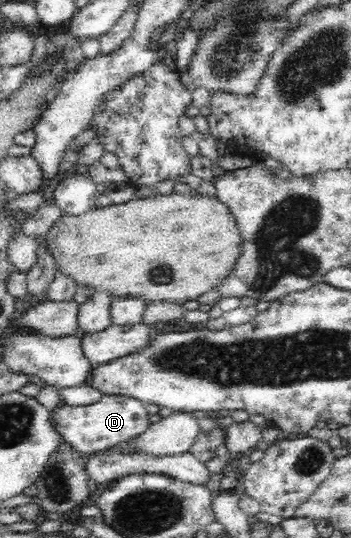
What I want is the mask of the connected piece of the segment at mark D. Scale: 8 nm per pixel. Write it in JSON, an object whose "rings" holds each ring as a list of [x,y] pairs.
{"rings":[[[104,395],[100,402],[89,406],[63,405],[54,410],[54,420],[57,429],[61,431],[65,442],[84,455],[110,450],[115,445],[121,445],[137,438],[151,426],[151,416],[145,410],[141,400],[127,396]]]}

